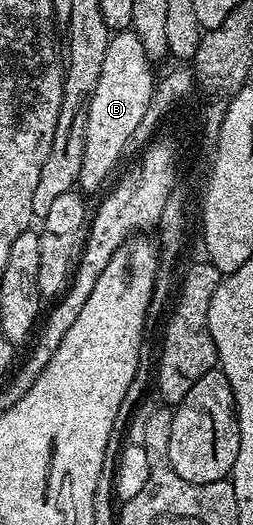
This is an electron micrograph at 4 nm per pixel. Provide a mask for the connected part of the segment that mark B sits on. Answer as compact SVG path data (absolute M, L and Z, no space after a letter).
M112 32L109 47L105 47L105 64L101 66L101 79L97 79L97 87L87 103L85 151L81 155L78 183L78 188L84 194L95 193L103 184L102 189L108 184L107 176L114 171L123 148L138 131L143 117L148 116L147 108L157 80L157 73L151 68L153 62L145 55L145 47L141 47L141 39L137 39L135 33Z

